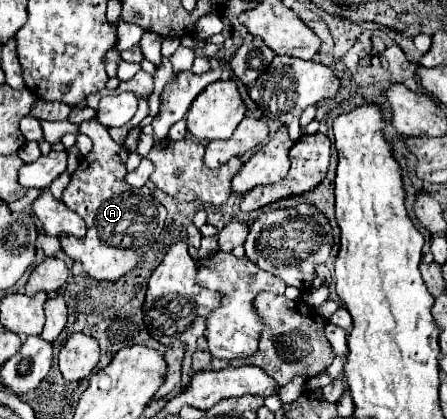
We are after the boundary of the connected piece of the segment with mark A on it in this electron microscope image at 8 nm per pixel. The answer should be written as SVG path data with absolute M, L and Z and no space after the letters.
M86 120L80 124L80 132L92 138L94 152L80 160L80 168L76 174L72 174L62 200L70 210L82 216L88 232L84 238L62 236L60 242L62 250L72 260L80 262L84 270L92 274L92 278L114 282L126 276L138 264L138 258L142 258L142 254L154 246L158 234L164 228L166 208L154 196L142 194L138 188L132 188L124 182L124 176L128 174L128 152L124 150L122 158L124 146L112 140L106 126L100 126L96 120Z

